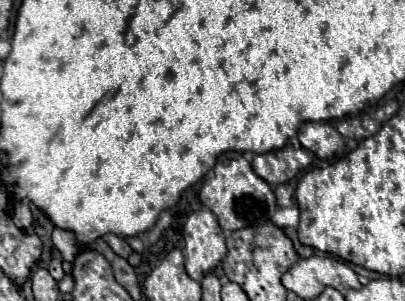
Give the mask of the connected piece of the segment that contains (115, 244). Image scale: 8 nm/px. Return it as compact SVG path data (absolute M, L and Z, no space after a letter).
M107 234L107 236L103 236L105 238L105 242L119 254L119 256L128 259L129 254L133 252L129 244L123 240L123 238L119 238L119 236L115 236L115 234Z

